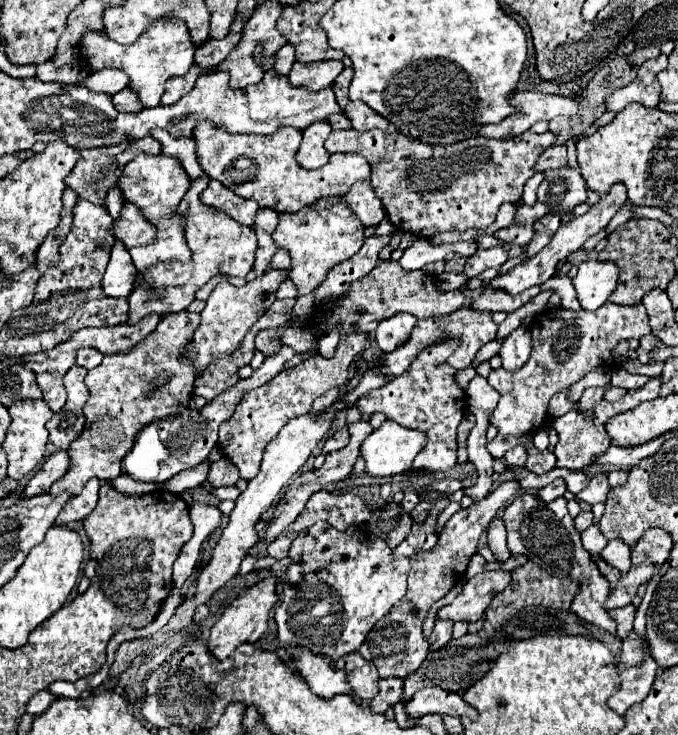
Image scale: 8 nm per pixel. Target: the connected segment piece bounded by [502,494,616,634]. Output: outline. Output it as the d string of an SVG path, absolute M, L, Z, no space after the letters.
M520 494L502 516L508 530L508 550L512 554L526 554L532 562L536 562L542 570L552 576L566 576L582 582L580 592L576 594L570 610L576 612L590 624L596 624L610 634L614 634L616 624L610 620L608 610L604 608L604 600L608 596L608 580L600 574L598 566L592 562L592 556L584 550L580 542L580 532L574 528L574 520L566 510L566 500L556 498L546 504L534 494Z

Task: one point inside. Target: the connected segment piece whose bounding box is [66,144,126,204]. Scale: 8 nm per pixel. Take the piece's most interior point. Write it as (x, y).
(95, 172)

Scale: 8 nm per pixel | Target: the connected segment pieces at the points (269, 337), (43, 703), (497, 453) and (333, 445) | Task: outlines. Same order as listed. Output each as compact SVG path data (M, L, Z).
M260 330L256 334L256 350L260 350L262 354L268 354L268 352L274 352L276 348L280 348L280 338L276 334L276 330Z
M40 690L40 692L36 692L36 694L30 698L30 702L26 704L26 712L32 714L32 716L38 716L38 714L42 714L42 712L50 706L50 702L52 702L54 698L56 698L56 696L52 696L48 690Z
M496 436L494 440L490 440L490 442L486 444L486 448L488 448L488 452L490 452L494 458L502 458L502 456L506 454L506 450L510 450L512 446L516 446L520 440L522 440L522 438L516 438L516 436L512 436L512 438L500 438L500 436Z
M344 428L344 430L334 432L330 438L326 438L326 442L324 442L324 446L322 446L322 452L328 454L328 452L334 452L334 450L340 450L340 448L346 446L346 444L348 444L348 430Z

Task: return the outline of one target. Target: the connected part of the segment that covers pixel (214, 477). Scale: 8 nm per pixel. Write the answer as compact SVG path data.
M222 458L218 462L212 462L210 464L210 472L208 472L208 482L212 486L234 486L238 482L240 474L238 474L238 468L228 460L228 458Z

